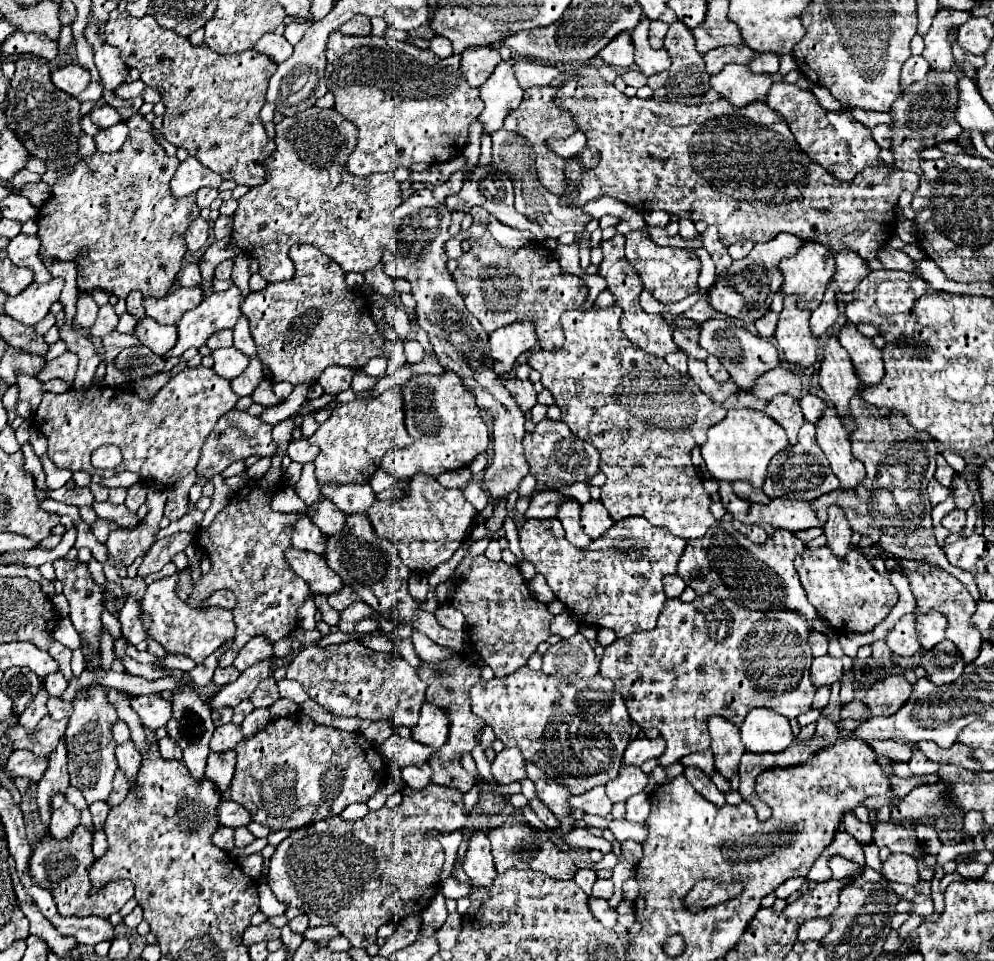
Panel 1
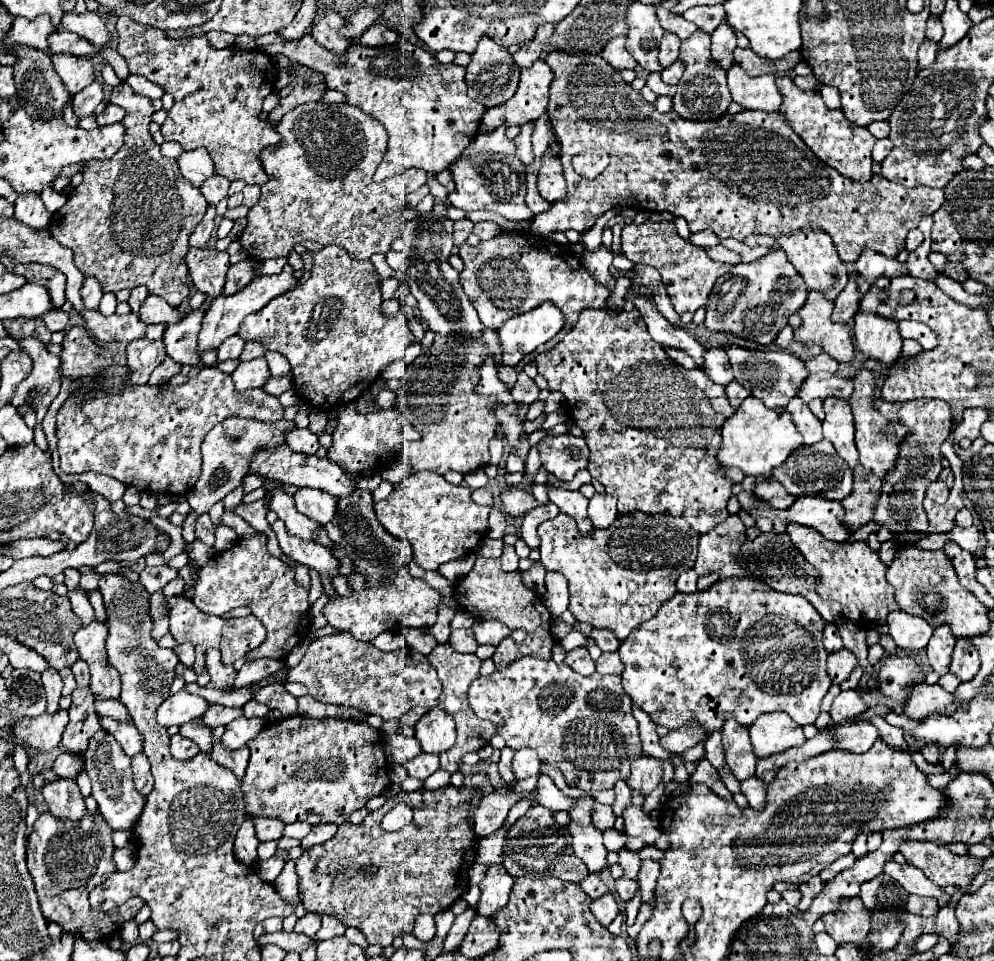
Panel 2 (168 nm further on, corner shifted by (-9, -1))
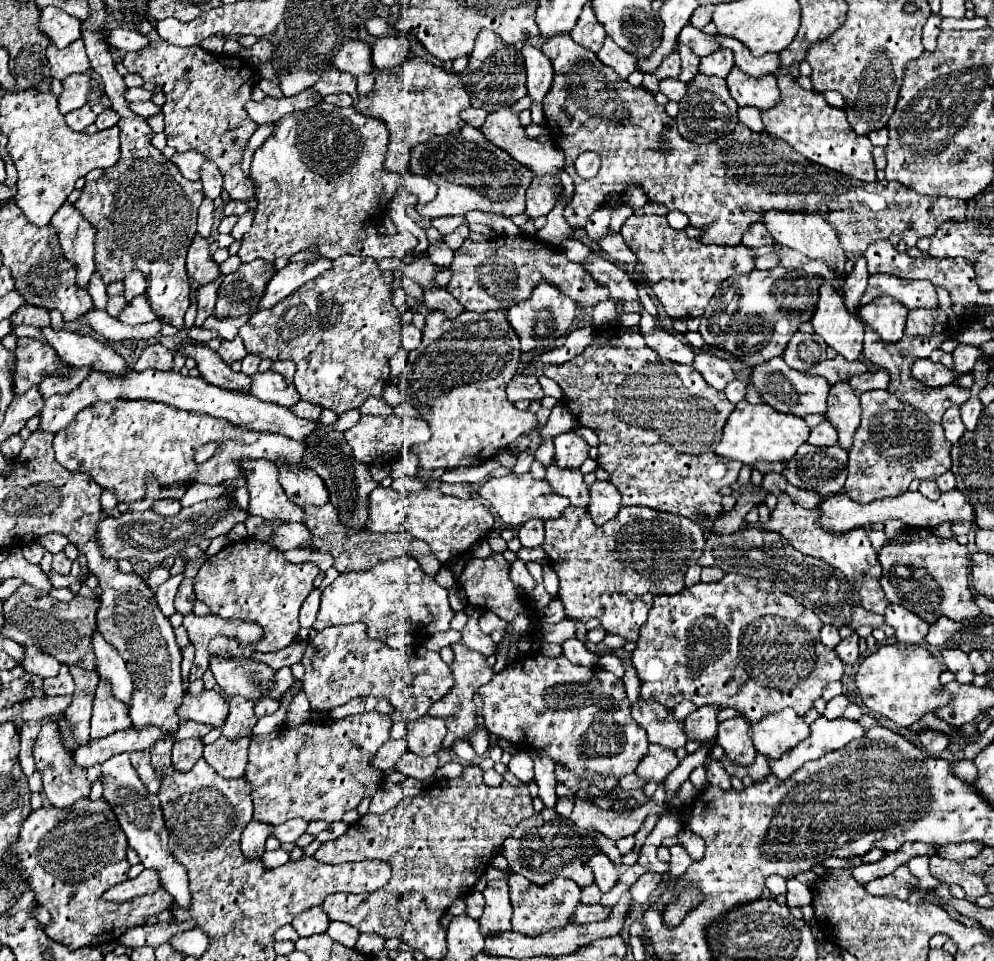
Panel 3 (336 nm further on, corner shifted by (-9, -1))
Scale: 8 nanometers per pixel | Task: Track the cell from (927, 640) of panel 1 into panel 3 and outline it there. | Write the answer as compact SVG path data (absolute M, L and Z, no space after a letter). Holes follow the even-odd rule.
M947 645L941 647L941 657L947 669L955 675L955 681L959 683L971 683L973 681L973 669L967 661L967 655L961 649L949 649Z

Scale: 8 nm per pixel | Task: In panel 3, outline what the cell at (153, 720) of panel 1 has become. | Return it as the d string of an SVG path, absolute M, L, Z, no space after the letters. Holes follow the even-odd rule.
M203 689L199 695L185 693L181 705L177 707L177 715L181 721L209 723L217 729L223 727L227 711L229 711L227 701L215 689Z

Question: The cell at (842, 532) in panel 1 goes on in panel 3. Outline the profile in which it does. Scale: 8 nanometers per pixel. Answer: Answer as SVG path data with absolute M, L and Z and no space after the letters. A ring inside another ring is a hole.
M873 389L861 397L861 425L855 431L853 447L849 449L849 475L845 493L857 503L901 495L909 489L913 477L935 479L951 467L951 443L943 437L941 425L935 425L927 415L911 405L891 397L883 389Z

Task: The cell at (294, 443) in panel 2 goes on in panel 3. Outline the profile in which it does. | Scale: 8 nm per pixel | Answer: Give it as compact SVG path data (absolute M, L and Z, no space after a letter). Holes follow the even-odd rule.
M131 369L129 373L123 373L115 379L109 377L107 373L89 373L89 377L77 389L65 393L65 395L49 397L45 401L45 407L43 407L41 415L39 415L41 417L41 427L39 429L49 431L49 433L57 433L59 429L65 429L73 421L73 417L77 417L77 413L81 409L87 409L87 407L91 407L95 403L101 403L101 401L115 401L115 399L161 401L161 403L169 403L177 409L207 413L207 415L213 415L213 417L223 417L223 419L227 419L235 425L245 425L249 429L279 433L279 435L285 435L285 437L301 441L301 443L305 443L305 437L309 437L309 433L313 433L315 427L317 427L317 423L293 415L291 409L259 401L253 395L241 395L241 393L233 393L229 389L221 389L217 385L209 385L201 377L193 379L189 375L181 375L181 373L173 373L173 371L155 371L155 369L135 371L135 369Z

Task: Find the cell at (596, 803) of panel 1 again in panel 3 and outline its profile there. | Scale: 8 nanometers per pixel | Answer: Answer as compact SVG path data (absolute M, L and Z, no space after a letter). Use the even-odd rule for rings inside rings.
M631 773L631 775L625 775L623 779L619 779L619 789L623 789L623 791L631 791L631 789L641 789L645 783L635 775L635 773Z

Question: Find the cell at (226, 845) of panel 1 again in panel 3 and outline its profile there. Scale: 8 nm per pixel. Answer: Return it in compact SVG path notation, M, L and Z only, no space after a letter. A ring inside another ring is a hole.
M251 821L245 829L243 829L243 835L241 835L241 851L245 857L249 859L261 859L263 855L263 847L265 847L265 839L271 835L273 827L271 825L265 825L265 823L257 823L257 821Z

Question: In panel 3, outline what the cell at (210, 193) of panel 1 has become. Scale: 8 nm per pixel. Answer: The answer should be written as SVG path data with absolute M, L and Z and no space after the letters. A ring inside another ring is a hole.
M205 161L205 165L201 167L201 183L203 183L203 193L209 199L217 199L223 191L223 177L221 171L217 169L215 163Z

